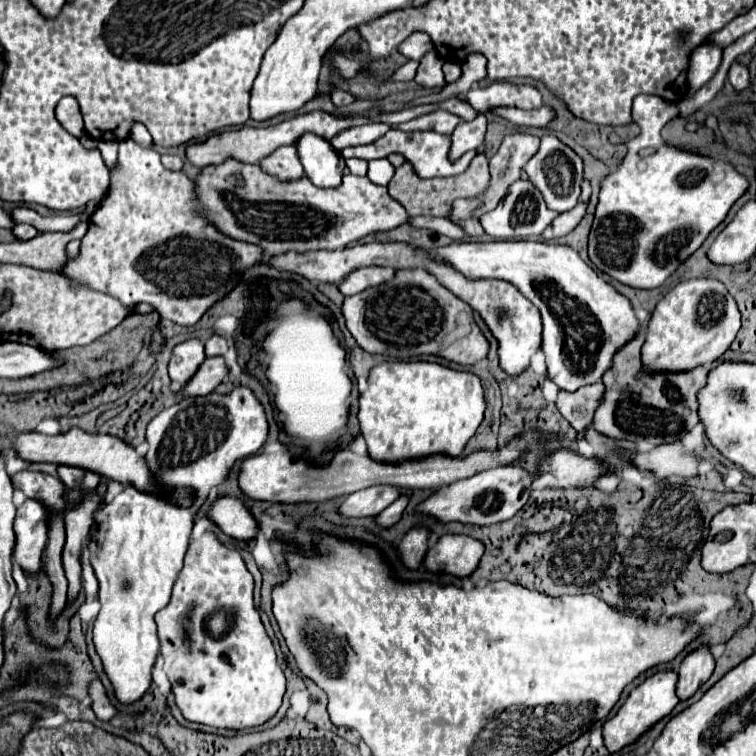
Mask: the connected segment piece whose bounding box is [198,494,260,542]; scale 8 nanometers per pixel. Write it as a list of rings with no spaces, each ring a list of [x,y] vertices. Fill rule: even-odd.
[[[218,494],[212,504],[200,508],[198,514],[204,514],[210,522],[214,522],[226,536],[234,540],[254,540],[258,536],[260,522],[250,514],[244,502],[236,496]]]

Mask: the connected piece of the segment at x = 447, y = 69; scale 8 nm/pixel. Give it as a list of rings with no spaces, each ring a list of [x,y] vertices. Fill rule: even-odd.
[[[447,60],[442,69],[447,83],[452,83],[458,79],[458,76],[461,76],[461,67],[457,62],[448,62]]]

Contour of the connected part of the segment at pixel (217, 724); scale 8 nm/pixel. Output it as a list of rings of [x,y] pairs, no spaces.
[[[204,532],[188,546],[184,568],[180,570],[180,576],[172,588],[172,598],[168,606],[156,614],[164,672],[172,684],[176,706],[182,710],[182,716],[188,722],[212,728],[244,730],[260,726],[274,718],[282,704],[286,678],[282,678],[280,690],[280,674],[284,672],[276,662],[272,640],[268,638],[260,614],[254,606],[252,590],[254,580],[252,574],[246,570],[240,554],[218,542],[212,532]]]

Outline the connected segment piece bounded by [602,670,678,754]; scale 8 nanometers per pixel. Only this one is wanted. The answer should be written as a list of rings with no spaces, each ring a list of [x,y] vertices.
[[[668,670],[668,672],[656,672],[654,676],[646,678],[644,684],[636,686],[630,696],[626,698],[626,702],[620,706],[620,710],[616,712],[614,718],[604,722],[602,728],[602,736],[604,736],[604,746],[610,754],[620,752],[624,746],[634,744],[646,730],[650,730],[656,722],[660,722],[662,718],[666,718],[674,706],[678,704],[678,696],[676,696],[676,682],[678,676],[676,672]]]

